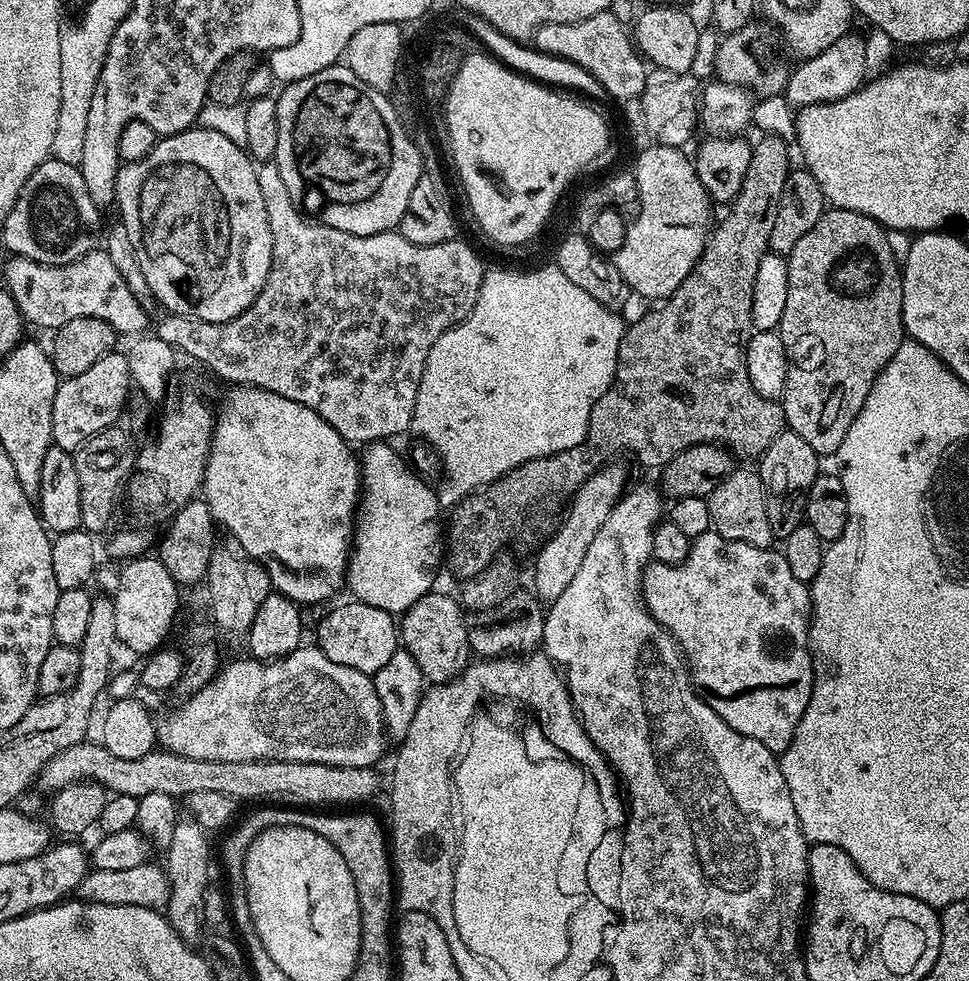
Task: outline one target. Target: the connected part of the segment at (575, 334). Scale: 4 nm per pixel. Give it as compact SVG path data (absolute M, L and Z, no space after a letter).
M555 266L549 268L536 268L533 272L511 272L508 268L496 268L485 271L482 278L482 290L478 290L478 302L474 302L474 310L461 324L447 328L430 346L430 354L426 358L426 366L422 370L422 382L418 386L418 394L414 402L414 414L412 415L411 431L421 436L423 443L436 454L439 467L444 467L448 475L448 492L455 498L471 494L484 487L485 484L493 484L499 476L505 476L510 470L522 467L526 462L543 456L553 456L555 452L570 450L578 446L588 436L588 423L594 410L594 402L606 394L606 390L612 384L612 379L618 366L618 346L624 337L625 321L620 321L619 311L602 306L586 290L574 286L566 274Z

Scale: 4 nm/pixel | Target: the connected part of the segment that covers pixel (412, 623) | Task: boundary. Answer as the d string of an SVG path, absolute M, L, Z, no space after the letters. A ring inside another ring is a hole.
M431 590L424 597L418 598L408 611L403 613L398 624L398 636L402 641L402 647L414 654L418 670L422 670L429 685L448 683L459 676L470 663L469 625L464 624L465 609L457 597L455 600L454 597L438 591Z

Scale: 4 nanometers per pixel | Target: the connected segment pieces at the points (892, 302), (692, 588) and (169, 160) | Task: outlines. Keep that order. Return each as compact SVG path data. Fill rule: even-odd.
M829 207L824 211L822 218L818 218L814 226L798 240L793 252L787 257L790 294L786 294L786 310L782 313L782 322L778 329L782 338L782 346L786 346L786 358L788 359L788 377L782 397L784 422L791 432L798 434L798 438L802 438L802 442L808 443L810 450L814 450L817 456L827 458L842 446L842 438L846 438L846 430L850 430L854 418L858 418L878 374L884 369L886 362L890 362L890 358L894 358L894 350L898 350L898 346L906 339L904 319L902 318L902 282L900 281L902 268L894 258L894 250L890 250L888 232L880 227L877 220L858 214L854 210L842 210L834 207Z
M715 530L703 532L692 540L692 549L688 551L682 563L657 564L652 562L645 567L642 599L649 614L676 640L676 645L680 647L690 669L696 691L712 707L714 714L718 714L718 718L722 718L722 722L726 722L726 726L738 730L738 734L762 742L762 746L766 746L771 752L783 754L794 738L794 730L810 702L812 693L812 651L808 648L808 623L812 620L812 593L809 585L798 582L798 578L794 578L790 566L786 566L783 551L727 540L718 535Z
M201 126L187 128L173 136L157 139L156 145L143 158L135 162L121 163L116 172L115 207L120 207L119 223L126 226L126 234L130 234L130 243L134 246L134 254L138 254L138 266L142 266L142 275L146 277L146 286L150 286L155 303L160 303L164 310L178 316L193 316L195 320L221 324L227 320L238 318L258 298L272 265L272 235L270 222L266 222L266 202L262 202L262 190L256 177L257 165L243 147L235 145L218 130Z

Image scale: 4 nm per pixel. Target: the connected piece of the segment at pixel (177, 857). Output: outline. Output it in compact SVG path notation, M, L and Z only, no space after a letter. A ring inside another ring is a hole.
M180 818L174 826L174 838L170 838L170 846L166 850L168 856L166 871L172 884L166 915L170 926L174 926L178 935L189 942L199 941L206 928L204 894L210 887L208 863L212 860L211 854L208 853L208 840L210 840L209 833L204 831L204 827L197 820Z

